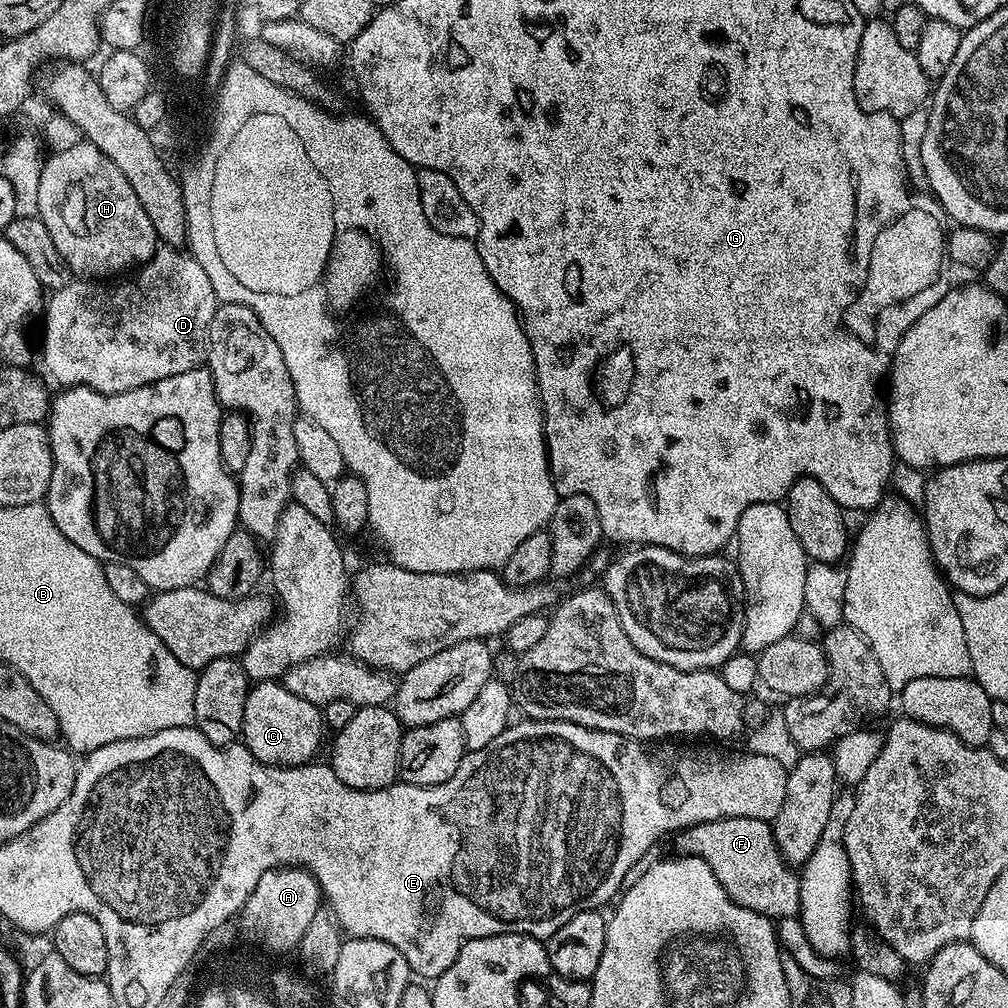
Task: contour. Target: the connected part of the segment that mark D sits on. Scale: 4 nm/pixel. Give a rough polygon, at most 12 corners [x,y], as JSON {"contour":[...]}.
{"contour":[[160,246],[125,284],[47,297],[60,386],[118,394],[205,363],[214,286]]}

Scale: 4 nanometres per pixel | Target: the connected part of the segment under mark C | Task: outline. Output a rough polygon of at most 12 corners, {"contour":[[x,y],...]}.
{"contour":[[256,682],[243,747],[263,764],[307,764],[326,733],[321,709],[282,682]]}

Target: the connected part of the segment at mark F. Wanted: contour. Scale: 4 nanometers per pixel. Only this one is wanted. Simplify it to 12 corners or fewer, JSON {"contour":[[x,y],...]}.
{"contour":[[771,823],[695,824],[675,851],[697,856],[738,906],[800,915],[800,878]]}

